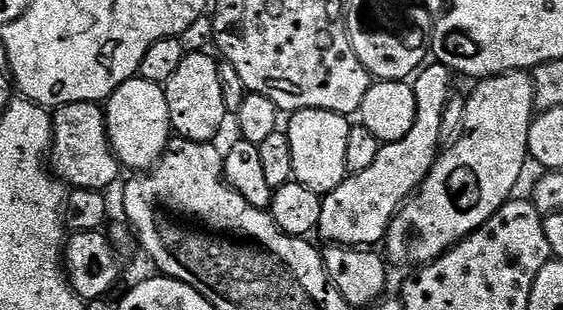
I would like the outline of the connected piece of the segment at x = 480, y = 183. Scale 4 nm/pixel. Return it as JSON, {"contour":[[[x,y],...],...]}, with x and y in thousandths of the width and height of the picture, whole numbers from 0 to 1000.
{"contour":[[[902,232],[892,245],[856,255],[845,277],[851,281],[826,316],[828,419],[819,452],[782,494],[755,584],[710,665],[694,719],[687,726],[684,832],[696,861],[751,858],[757,845],[773,845],[806,781],[833,765],[856,729],[860,739],[913,629],[908,623],[929,561],[929,532],[938,532],[940,413],[952,365],[950,274],[943,268],[943,239]]]}

